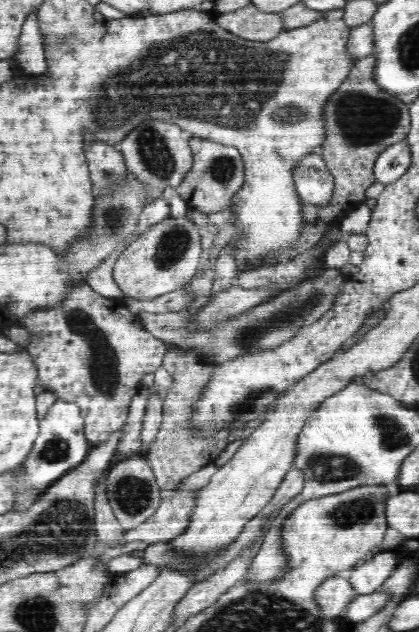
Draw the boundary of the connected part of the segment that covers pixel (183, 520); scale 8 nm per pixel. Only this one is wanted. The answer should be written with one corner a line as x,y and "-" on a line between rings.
168,490
162,493
159,508
149,520
131,531
124,530
122,542
142,540
147,544
168,543
183,535
191,524
193,510
202,491

